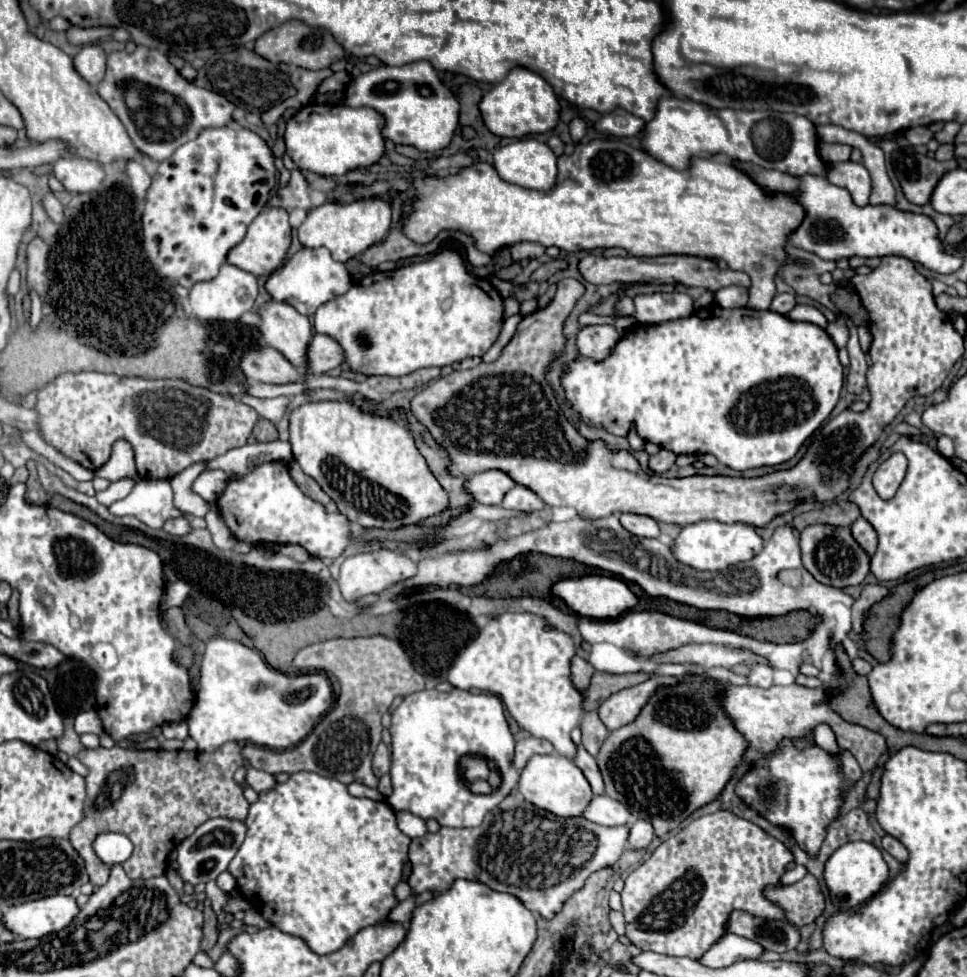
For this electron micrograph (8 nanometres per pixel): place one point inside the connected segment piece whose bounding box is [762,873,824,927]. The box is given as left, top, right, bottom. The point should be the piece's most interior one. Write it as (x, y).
(802, 902)

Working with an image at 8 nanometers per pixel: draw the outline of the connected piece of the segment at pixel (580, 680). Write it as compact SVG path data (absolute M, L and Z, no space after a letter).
M574 657L572 659L572 677L574 677L574 685L580 691L588 689L592 673L594 673L594 667L586 659L582 659L582 657Z

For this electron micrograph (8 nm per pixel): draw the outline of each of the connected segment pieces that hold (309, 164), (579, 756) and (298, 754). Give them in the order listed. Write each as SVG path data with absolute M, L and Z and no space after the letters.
M308 103L286 125L286 131L284 131L284 143L288 139L286 153L292 157L292 161L296 163L298 169L308 169L308 171L314 171L324 177L340 177L352 169L370 167L384 155L384 137L380 137L380 125L384 125L384 117L380 117L380 113L376 113L374 109L368 109L368 107L352 109L346 105Z
M582 745L576 747L574 763L580 767L580 771L584 773L584 777L588 779L588 783L590 783L594 795L604 793L604 781L602 781L602 777L600 777L600 769L598 769L598 765L596 765L596 759L594 759Z
M376 635L376 637L354 637L354 639L330 639L324 643L314 643L308 645L304 649L300 649L292 661L292 665L296 669L302 671L324 671L328 675L332 675L338 685L340 685L340 697L338 697L338 705L334 707L334 711L328 711L320 723L312 729L312 733L300 741L298 745L284 749L284 751L274 751L268 747L256 747L252 743L242 745L242 757L256 769L268 771L272 775L284 771L284 773L296 773L296 771L314 771L320 773L324 777L332 777L340 783L364 783L368 787L376 787L378 785L378 777L372 773L372 755L380 743L380 733L382 733L382 713L392 705L392 701L398 695L410 695L414 691L424 689L424 677L412 667L410 657L404 653L404 649L400 647L398 641Z

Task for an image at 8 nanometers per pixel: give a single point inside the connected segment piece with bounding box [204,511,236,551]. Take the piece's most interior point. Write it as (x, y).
(217, 527)

